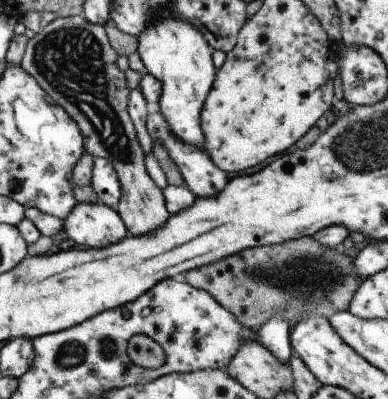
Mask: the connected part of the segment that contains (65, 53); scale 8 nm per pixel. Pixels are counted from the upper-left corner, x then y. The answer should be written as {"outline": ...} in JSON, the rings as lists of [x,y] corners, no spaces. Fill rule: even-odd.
{"outline":[[[70,16],[55,19],[39,33],[30,35],[30,40],[22,58],[20,67],[37,81],[54,103],[57,103],[77,123],[83,140],[85,150],[94,159],[105,157],[113,163],[121,183],[121,199],[117,205],[117,214],[129,231],[130,236],[153,235],[167,223],[167,211],[163,191],[151,180],[144,165],[144,155],[133,129],[133,123],[128,113],[128,97],[130,90],[123,71],[117,67],[118,55],[113,51],[109,42],[110,26],[90,23],[82,16]]]}

